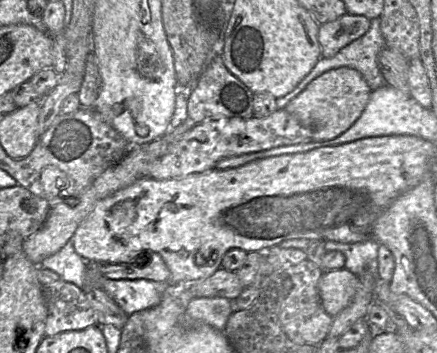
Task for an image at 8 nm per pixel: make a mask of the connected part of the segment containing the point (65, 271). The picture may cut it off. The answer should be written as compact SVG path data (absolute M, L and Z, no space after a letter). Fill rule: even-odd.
M70 240L57 253L43 259L39 266L55 272L66 282L85 288L89 264L76 253Z

